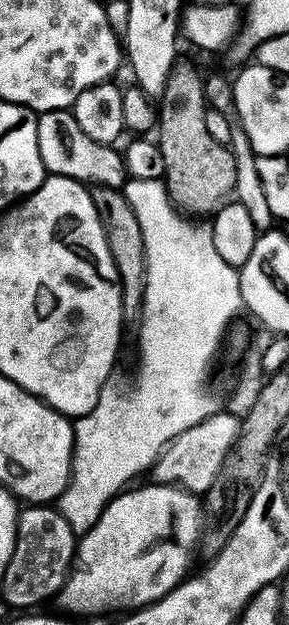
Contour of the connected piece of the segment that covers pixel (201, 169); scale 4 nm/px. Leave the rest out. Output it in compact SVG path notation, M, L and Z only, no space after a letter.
M184 59L174 64L173 70L165 84L165 91L159 98L159 124L155 129L155 144L161 149L163 163L165 164L165 176L163 178L166 189L169 190L169 198L174 206L182 214L197 215L193 213L206 213L212 215L221 208L225 197L237 188L237 160L233 157L232 148L229 145L220 145L211 139L207 131L207 115L202 78L197 78L197 73Z

